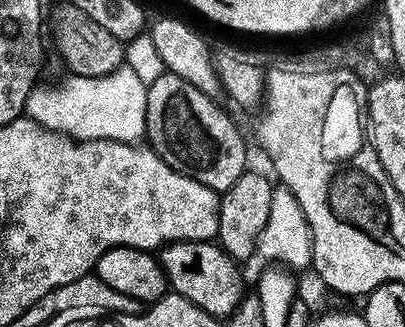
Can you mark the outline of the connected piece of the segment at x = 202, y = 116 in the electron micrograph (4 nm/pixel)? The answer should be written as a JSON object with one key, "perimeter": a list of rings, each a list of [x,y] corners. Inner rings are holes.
{"perimeter":[[[162,71],[147,84],[145,130],[148,143],[175,170],[203,182],[219,194],[225,193],[246,172],[245,140],[237,124],[220,108],[214,97],[203,94],[187,78]]]}

